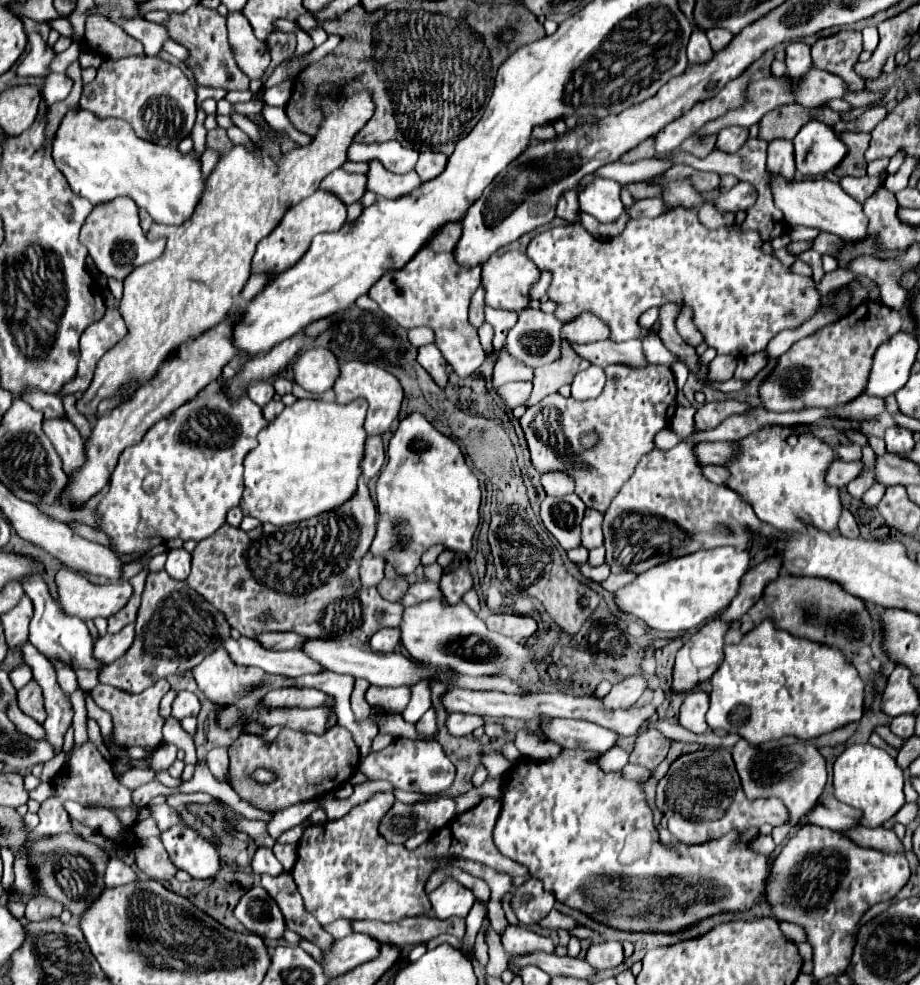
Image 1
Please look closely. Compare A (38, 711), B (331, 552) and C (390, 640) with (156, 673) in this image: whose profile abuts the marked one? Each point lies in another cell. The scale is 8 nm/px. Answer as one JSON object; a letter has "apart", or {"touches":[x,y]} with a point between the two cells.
{"A":"apart","B":{"touches":[209,603]},"C":"apart"}

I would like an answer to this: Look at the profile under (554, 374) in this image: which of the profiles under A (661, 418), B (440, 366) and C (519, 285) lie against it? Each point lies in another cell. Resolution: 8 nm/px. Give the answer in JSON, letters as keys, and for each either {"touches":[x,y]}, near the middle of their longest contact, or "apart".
{"A":{"touches":[542,399]},"B":"apart","C":"apart"}

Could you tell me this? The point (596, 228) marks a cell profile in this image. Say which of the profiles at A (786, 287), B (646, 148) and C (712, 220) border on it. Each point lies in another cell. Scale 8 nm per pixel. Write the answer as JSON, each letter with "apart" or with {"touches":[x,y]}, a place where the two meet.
{"A":{"touches":[602,238]},"B":"apart","C":"apart"}

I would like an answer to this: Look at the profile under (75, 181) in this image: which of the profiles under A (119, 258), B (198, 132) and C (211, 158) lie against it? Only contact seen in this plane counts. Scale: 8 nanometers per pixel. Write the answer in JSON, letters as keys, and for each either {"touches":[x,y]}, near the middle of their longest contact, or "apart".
{"A":{"touches":[118,197]},"B":{"touches":[195,154]},"C":{"touches":[201,170]}}

